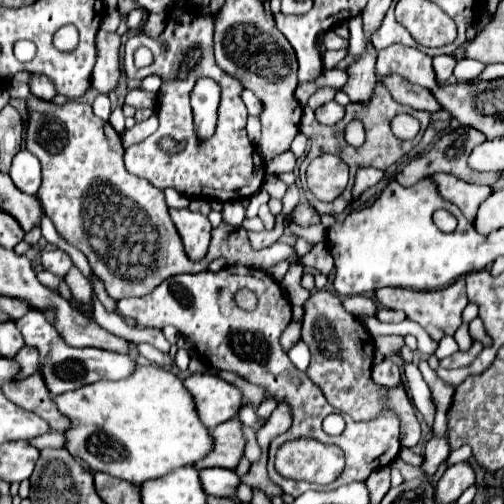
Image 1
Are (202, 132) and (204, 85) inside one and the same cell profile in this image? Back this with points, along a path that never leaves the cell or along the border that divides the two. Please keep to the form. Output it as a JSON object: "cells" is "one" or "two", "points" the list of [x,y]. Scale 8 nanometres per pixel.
{"cells":"one","points":[[209,105]]}

